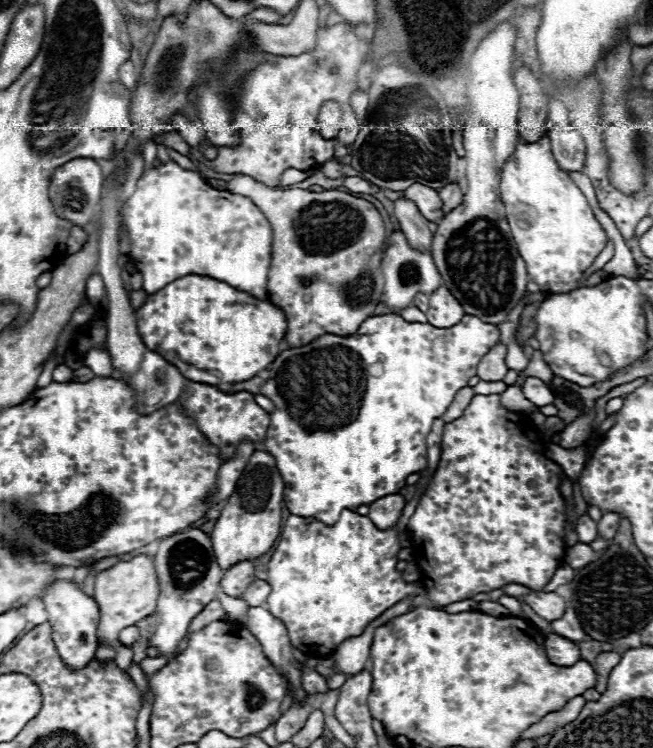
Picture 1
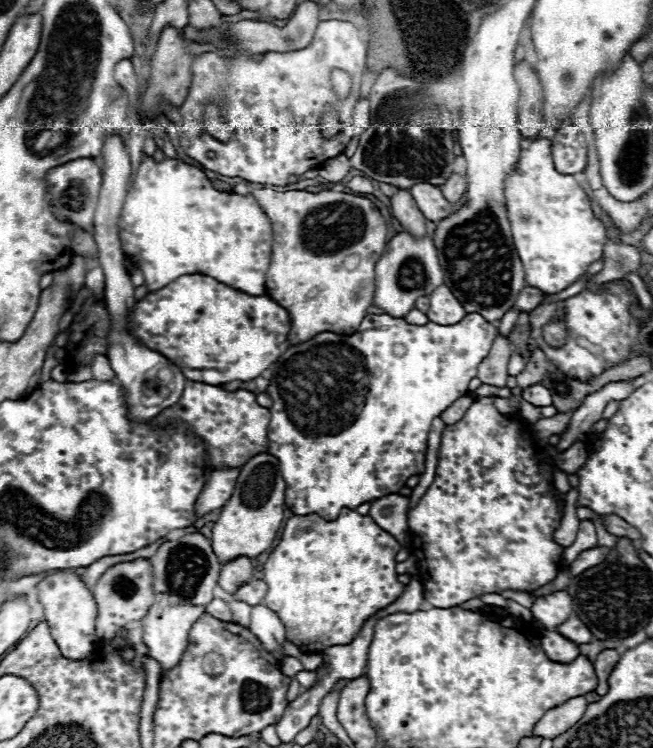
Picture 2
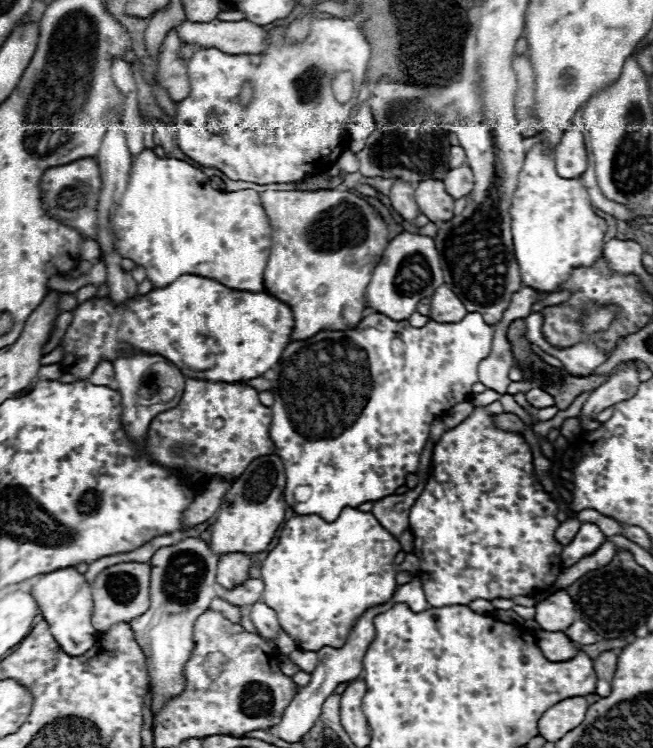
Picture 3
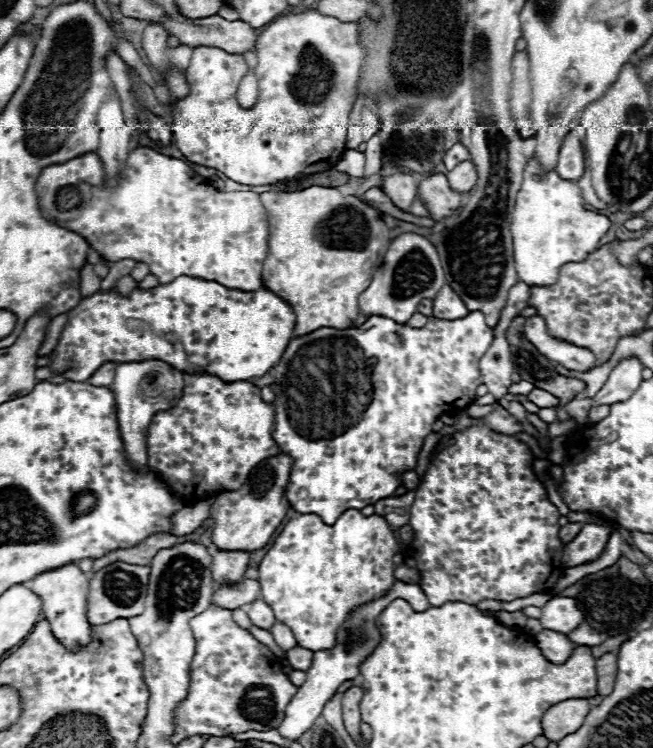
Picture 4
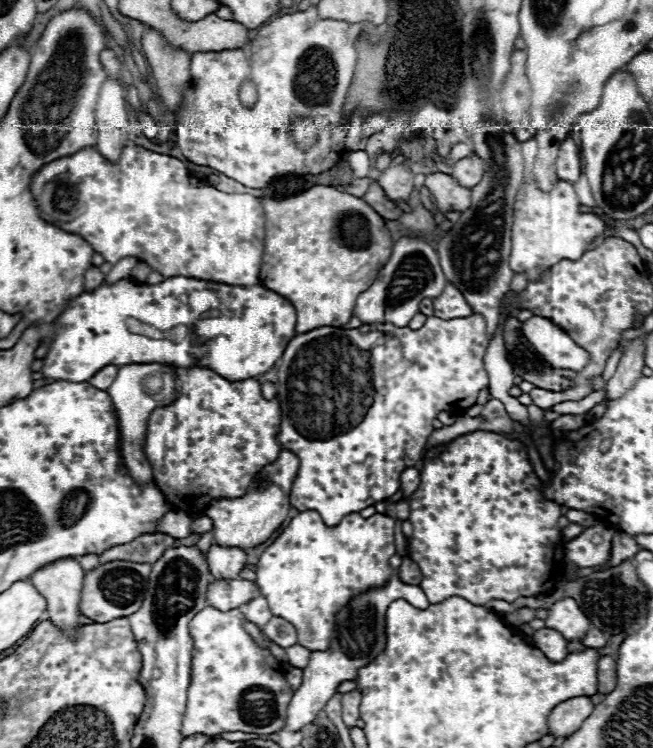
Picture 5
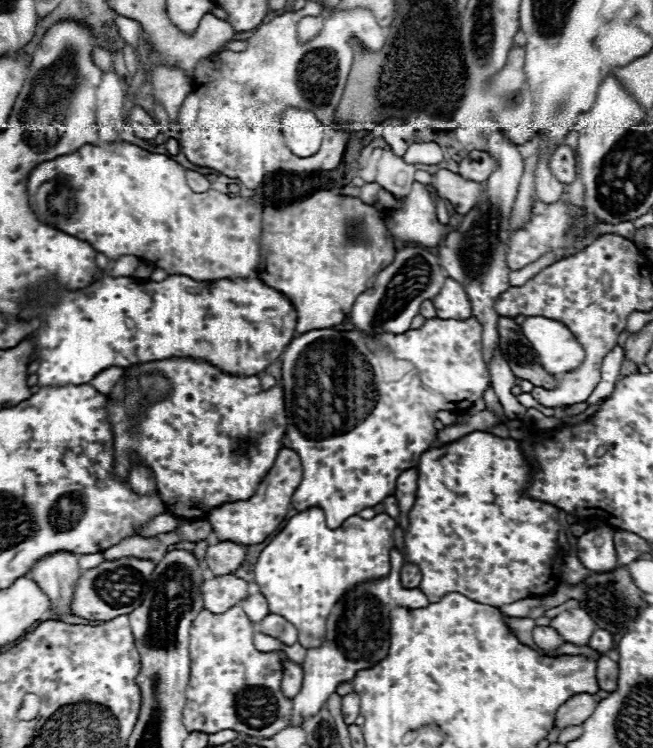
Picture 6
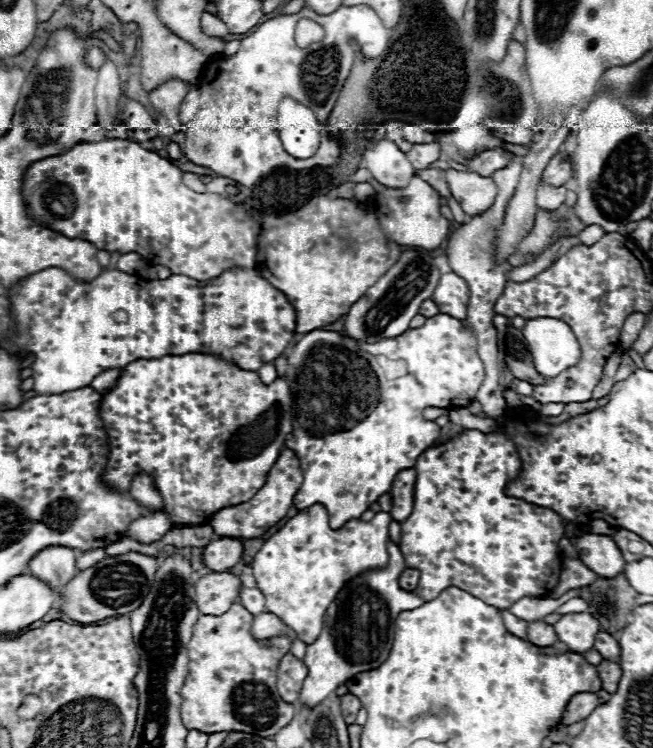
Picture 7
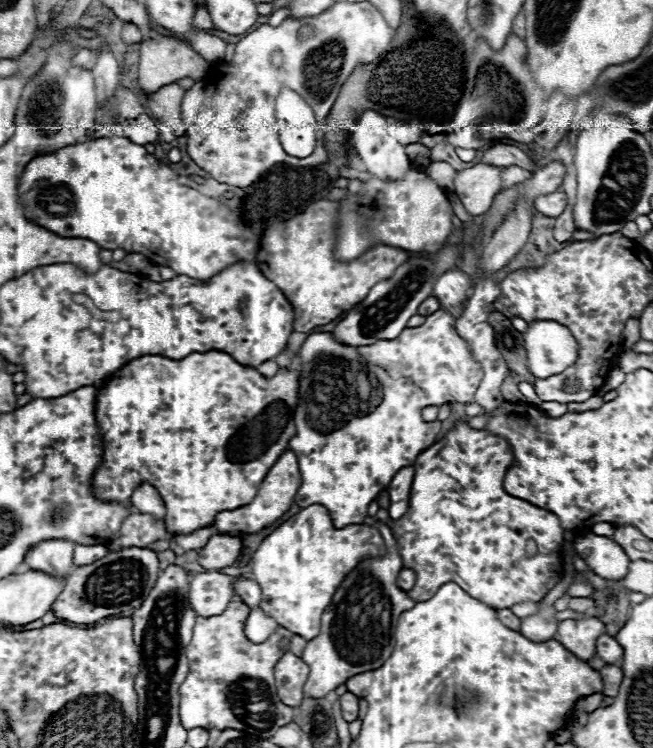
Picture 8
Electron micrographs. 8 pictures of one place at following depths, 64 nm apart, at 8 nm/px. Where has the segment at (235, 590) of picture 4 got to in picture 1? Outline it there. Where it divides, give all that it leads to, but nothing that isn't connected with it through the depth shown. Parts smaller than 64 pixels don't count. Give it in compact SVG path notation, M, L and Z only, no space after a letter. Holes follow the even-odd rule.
M254 580L248 590L242 594L242 598L250 604L250 606L262 606L270 594L270 584L266 580Z

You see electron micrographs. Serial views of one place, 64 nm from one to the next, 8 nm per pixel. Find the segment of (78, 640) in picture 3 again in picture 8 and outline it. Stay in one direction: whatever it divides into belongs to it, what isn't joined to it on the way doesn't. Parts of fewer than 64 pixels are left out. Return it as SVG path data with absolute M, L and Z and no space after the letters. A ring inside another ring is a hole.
M48 540L48 542L40 542L38 546L34 546L28 556L26 556L26 564L30 570L38 570L44 572L48 576L56 576L56 578L68 578L72 574L74 562L74 544L68 540Z

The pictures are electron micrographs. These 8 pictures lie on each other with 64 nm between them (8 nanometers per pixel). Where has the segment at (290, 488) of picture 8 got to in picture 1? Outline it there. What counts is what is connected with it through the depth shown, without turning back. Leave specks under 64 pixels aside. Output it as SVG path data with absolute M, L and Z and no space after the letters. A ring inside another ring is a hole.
M254 452L244 468L234 494L228 498L216 526L210 534L216 560L222 570L228 570L240 560L256 560L266 554L280 534L282 524L284 482L276 470L276 462L268 452Z

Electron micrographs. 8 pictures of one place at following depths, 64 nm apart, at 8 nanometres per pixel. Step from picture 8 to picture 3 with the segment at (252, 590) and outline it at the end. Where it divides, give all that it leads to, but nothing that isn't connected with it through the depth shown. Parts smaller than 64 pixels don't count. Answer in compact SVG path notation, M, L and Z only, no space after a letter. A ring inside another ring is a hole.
M264 602L252 604L252 608L250 608L250 618L252 618L258 634L260 634L264 640L274 642L276 636L278 636L278 632L282 630L280 624L278 624L278 618L276 618L276 612L272 612L272 608L268 608Z

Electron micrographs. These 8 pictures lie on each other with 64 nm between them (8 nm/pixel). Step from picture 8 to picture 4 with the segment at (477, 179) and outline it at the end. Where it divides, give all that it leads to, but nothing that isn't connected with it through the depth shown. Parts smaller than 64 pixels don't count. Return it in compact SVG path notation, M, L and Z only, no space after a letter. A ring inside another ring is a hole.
M432 174L424 178L418 186L418 198L424 202L430 218L434 220L448 218L458 206L462 206L462 194L450 190L444 174Z

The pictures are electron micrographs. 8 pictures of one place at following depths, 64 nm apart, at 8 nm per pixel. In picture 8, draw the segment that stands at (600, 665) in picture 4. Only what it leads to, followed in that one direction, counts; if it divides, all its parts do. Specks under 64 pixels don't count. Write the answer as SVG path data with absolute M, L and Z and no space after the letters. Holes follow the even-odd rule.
M606 664L602 670L600 670L600 676L604 680L604 696L616 696L618 694L618 688L620 688L620 682L622 682L622 668L614 666L614 664Z

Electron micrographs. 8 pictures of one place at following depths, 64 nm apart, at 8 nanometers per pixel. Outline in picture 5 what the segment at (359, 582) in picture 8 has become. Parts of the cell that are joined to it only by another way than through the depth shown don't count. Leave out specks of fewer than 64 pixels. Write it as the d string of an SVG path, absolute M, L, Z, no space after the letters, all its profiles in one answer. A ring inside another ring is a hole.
M392 556L390 564L394 568L394 576L390 578L388 584L374 588L366 594L356 596L336 618L336 626L334 626L334 638L332 638L332 646L328 650L322 652L312 652L310 654L310 662L304 668L304 682L302 686L294 692L290 704L288 704L288 712L286 712L286 726L284 730L288 732L300 732L304 726L312 724L312 720L316 718L316 714L326 706L326 702L336 694L336 688L344 682L344 680L354 680L358 676L358 670L362 666L366 666L368 662L372 662L386 646L386 636L382 636L384 630L384 614L388 604L392 604L394 600L404 598L406 602L410 602L414 608L428 608L430 602L426 598L426 594L418 588L418 586L410 586L404 584L398 578L396 568L400 566L402 558L400 556Z

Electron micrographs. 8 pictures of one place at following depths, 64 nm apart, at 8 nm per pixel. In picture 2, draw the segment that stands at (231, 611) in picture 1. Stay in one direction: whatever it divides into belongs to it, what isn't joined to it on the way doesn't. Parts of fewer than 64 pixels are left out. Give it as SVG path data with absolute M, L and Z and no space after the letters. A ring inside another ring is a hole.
M226 598L226 604L232 610L234 622L248 628L250 626L250 606L248 604L240 604L240 600L232 600L232 598Z

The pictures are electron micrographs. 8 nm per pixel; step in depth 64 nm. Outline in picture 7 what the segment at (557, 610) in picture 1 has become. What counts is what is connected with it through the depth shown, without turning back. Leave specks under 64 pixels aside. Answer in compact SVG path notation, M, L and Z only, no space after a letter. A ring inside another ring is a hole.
M578 612L578 614L564 614L556 624L554 630L558 632L558 640L564 642L572 652L586 652L594 644L596 632L600 632L600 624L592 614Z

